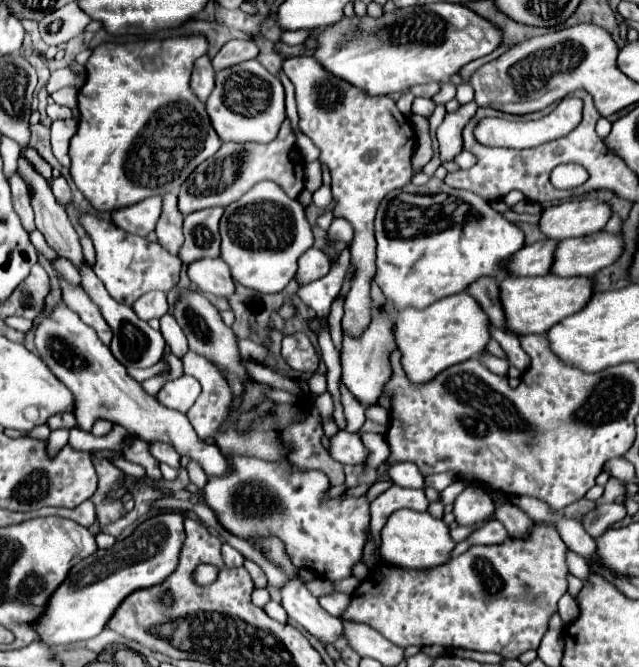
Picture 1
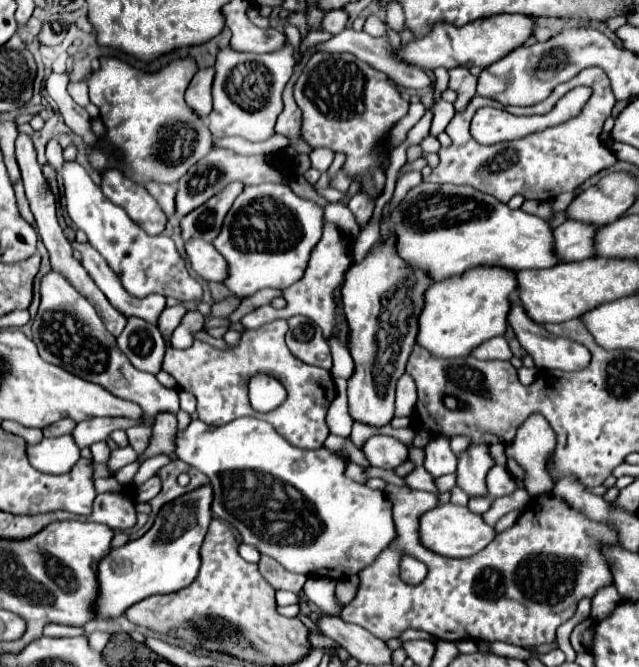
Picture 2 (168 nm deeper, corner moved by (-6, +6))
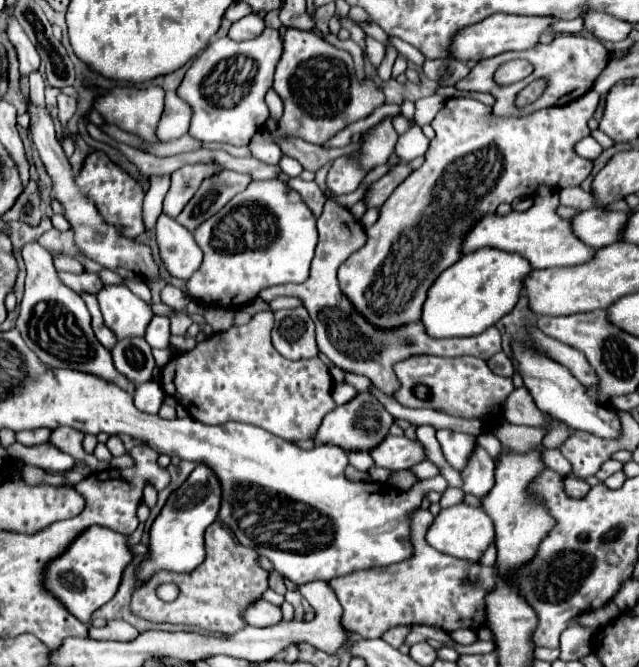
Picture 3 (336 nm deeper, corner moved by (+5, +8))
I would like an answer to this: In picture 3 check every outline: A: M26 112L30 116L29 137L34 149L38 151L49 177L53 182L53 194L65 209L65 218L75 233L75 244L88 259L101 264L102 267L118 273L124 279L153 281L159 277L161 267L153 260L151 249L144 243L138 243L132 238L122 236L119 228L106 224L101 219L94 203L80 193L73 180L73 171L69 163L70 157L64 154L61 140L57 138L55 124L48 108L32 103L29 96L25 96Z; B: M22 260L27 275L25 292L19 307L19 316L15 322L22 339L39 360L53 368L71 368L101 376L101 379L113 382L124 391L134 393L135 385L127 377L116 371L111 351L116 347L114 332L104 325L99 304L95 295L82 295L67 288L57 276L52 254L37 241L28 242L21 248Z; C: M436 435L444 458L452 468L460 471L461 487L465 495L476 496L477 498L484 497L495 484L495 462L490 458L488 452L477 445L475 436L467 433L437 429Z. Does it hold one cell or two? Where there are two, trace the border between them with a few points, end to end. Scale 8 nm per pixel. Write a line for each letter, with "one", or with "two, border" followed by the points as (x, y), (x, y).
A: one
B: two, border (81, 295), (80, 297), (89, 312), (91, 329), (95, 337), (110, 351)
C: two, border (476, 444), (467, 458), (460, 471)

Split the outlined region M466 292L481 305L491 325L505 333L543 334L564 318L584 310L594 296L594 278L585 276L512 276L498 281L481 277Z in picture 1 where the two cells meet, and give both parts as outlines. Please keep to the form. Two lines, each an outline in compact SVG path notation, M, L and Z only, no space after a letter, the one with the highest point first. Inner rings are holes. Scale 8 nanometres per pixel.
M512 276L498 281L500 300L512 333L543 334L564 318L584 310L594 296L594 278L585 276Z
M481 277L480 280L470 284L466 292L481 305L485 314L489 317L491 325L502 330L502 332L512 333L507 325L505 311L501 305L498 279Z

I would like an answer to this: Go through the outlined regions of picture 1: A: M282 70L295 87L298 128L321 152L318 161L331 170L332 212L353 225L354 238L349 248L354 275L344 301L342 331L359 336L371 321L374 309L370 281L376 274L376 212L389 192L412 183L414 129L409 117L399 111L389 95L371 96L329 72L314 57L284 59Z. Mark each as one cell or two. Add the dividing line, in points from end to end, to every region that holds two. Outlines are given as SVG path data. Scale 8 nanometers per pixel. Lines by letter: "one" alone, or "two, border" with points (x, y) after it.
A: one

